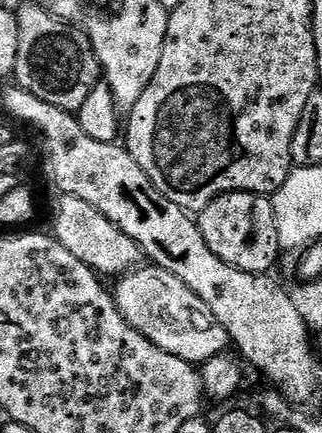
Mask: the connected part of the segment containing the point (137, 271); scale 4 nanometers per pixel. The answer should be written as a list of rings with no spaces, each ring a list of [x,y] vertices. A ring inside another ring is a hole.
[[[156,266],[132,268],[114,284],[115,305],[125,320],[166,353],[198,366],[213,356],[222,355],[230,347],[227,331],[205,302],[169,270]]]

